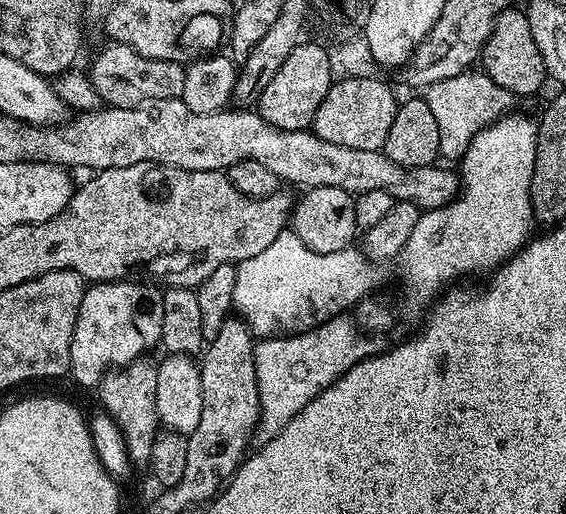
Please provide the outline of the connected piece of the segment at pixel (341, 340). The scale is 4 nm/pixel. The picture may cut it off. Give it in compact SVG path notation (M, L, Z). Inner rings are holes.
M339 315L320 323L315 329L309 329L303 333L295 333L288 337L267 337L259 340L254 347L256 363L256 387L260 395L260 415L258 416L258 427L256 437L259 442L271 441L275 435L286 426L292 418L300 415L320 391L324 391L336 379L340 379L356 363L364 359L374 357L378 353L383 353L392 344L389 336L369 337L366 333L358 332L353 316Z

